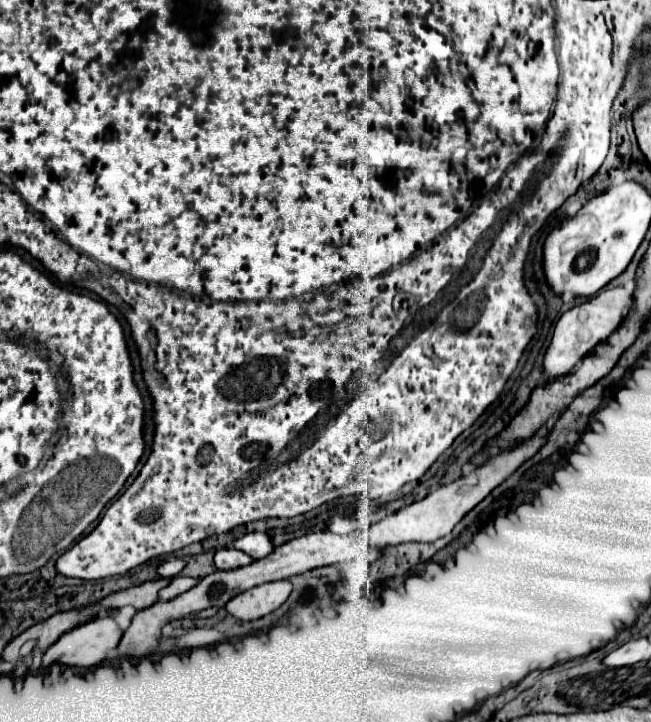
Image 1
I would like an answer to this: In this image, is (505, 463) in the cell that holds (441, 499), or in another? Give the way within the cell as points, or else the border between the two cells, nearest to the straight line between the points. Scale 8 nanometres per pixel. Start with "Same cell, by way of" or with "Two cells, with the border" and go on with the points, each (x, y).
Same cell, by way of (467, 497)

